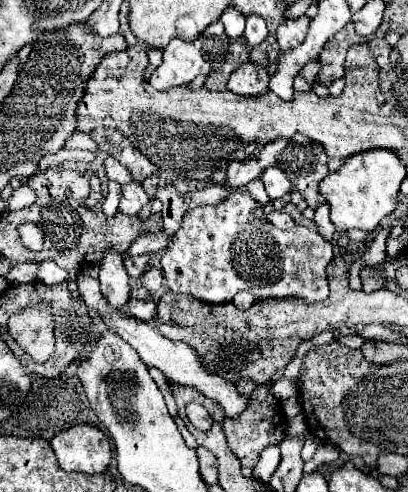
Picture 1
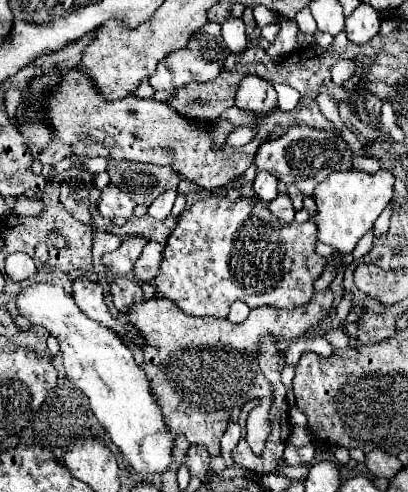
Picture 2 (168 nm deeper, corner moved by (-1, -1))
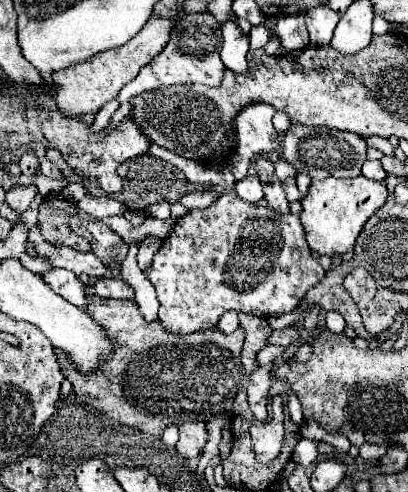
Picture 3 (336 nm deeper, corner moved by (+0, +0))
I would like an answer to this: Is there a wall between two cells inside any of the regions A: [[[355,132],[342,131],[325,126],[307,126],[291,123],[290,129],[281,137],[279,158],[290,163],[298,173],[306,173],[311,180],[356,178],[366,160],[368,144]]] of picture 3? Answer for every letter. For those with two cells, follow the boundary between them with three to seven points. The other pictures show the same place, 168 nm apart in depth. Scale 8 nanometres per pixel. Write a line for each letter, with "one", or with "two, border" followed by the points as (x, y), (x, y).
A: one

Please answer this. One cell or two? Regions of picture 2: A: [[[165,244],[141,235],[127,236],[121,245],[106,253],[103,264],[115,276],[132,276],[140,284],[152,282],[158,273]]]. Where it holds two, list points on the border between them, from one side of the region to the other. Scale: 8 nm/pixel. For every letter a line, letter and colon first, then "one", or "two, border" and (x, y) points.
A: two, border (148, 241), (132, 266), (131, 274)

